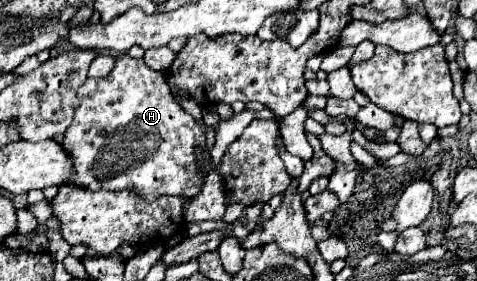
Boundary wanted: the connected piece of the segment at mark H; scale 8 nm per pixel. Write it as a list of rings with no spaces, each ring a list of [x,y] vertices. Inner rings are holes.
[[[127,54],[117,56],[115,68],[109,76],[95,80],[89,78],[79,90],[81,106],[75,112],[75,120],[71,128],[65,132],[63,150],[73,156],[75,176],[67,184],[79,184],[91,192],[97,190],[129,190],[151,202],[159,196],[197,196],[203,188],[209,170],[213,168],[211,156],[203,156],[205,164],[197,164],[195,148],[207,148],[205,130],[197,124],[197,120],[187,114],[171,96],[169,84],[163,72],[151,70],[145,60],[135,60]]]

